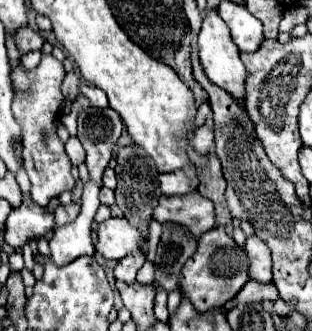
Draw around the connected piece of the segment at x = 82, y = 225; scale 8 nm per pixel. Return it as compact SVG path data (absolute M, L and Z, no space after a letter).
M88 179L84 183L84 193L82 193L82 211L76 221L56 227L54 237L50 239L50 255L42 257L36 253L36 263L44 265L46 261L54 265L68 265L70 261L82 257L82 255L94 255L94 245L92 245L92 231L90 225L94 221L94 215L100 207L100 185L94 179Z

